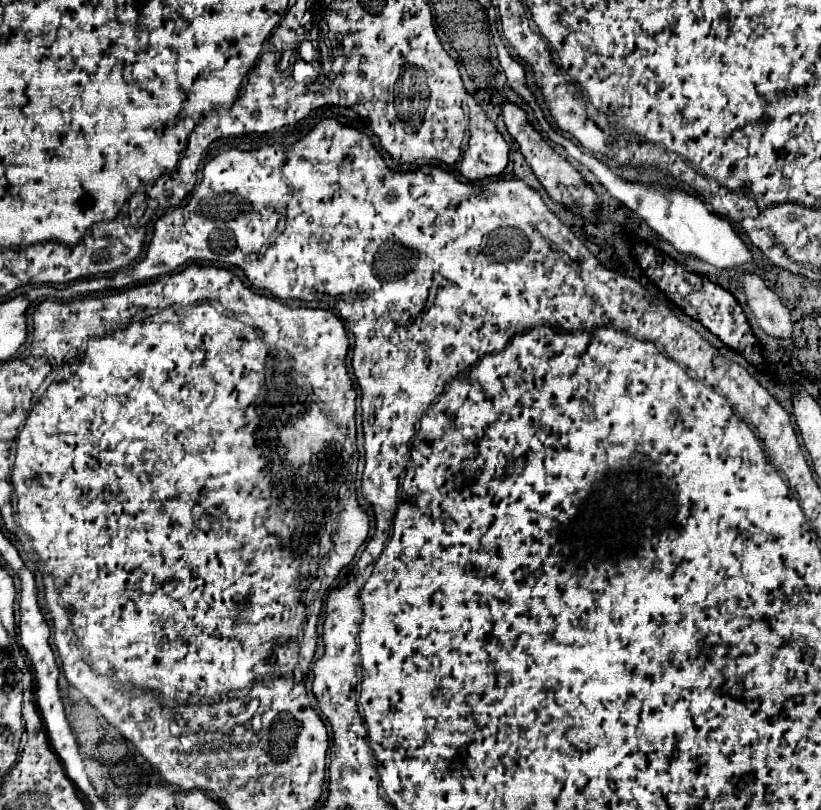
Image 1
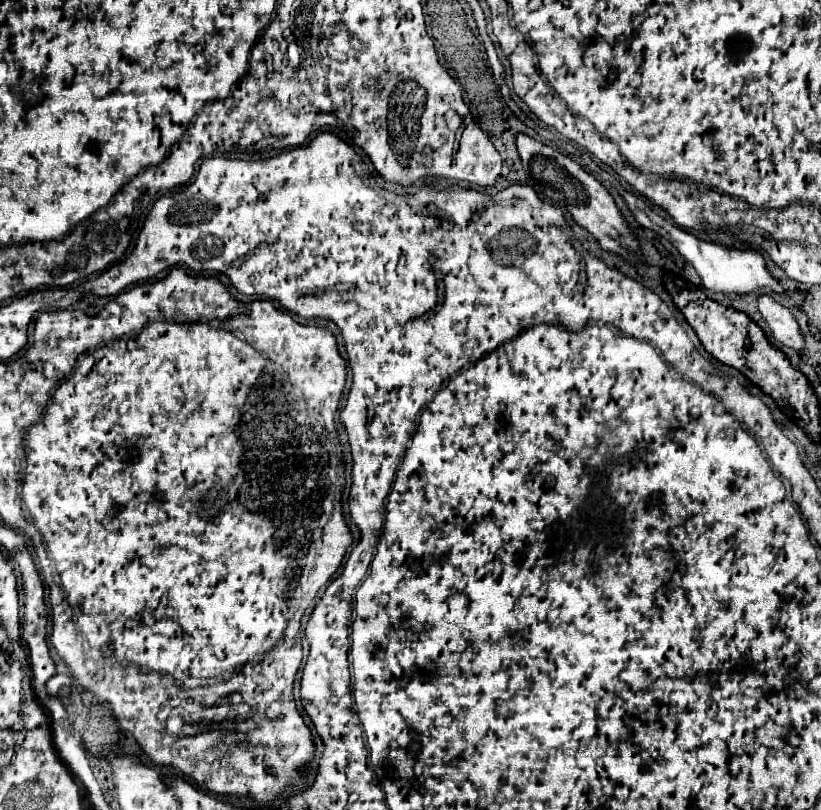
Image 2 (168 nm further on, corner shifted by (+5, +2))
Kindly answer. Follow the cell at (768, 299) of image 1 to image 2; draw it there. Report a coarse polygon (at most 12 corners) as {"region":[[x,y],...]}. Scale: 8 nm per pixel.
{"region":[[759,296],[761,316],[773,338],[803,352],[795,316],[771,296]]}

